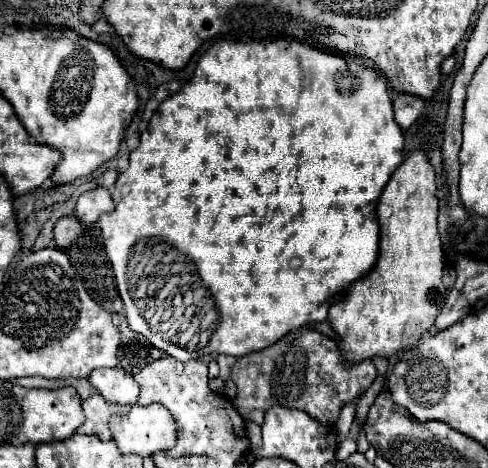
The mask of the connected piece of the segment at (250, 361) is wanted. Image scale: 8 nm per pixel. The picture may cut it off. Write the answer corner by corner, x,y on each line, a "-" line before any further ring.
308,329
288,333
272,347
236,359
232,367
232,381
238,387
234,405
240,413
248,413
252,409
266,411
272,405
280,405
288,409
300,409
322,425
334,425
340,409
358,399
374,379
376,367
372,361
344,365
336,341
320,331

